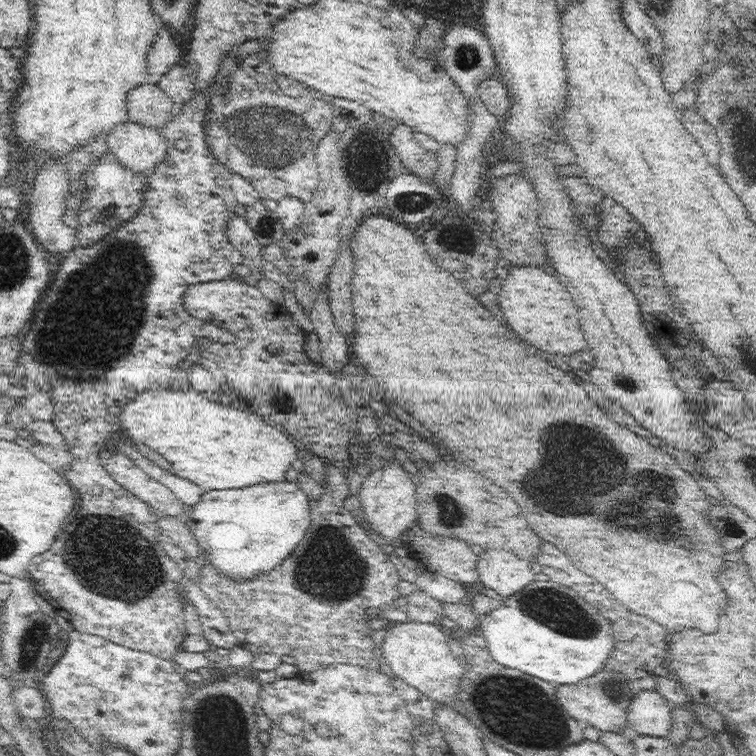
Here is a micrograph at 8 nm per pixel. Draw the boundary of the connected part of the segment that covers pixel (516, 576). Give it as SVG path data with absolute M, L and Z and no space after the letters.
M501 550L484 552L477 562L479 581L504 602L536 580L530 565Z

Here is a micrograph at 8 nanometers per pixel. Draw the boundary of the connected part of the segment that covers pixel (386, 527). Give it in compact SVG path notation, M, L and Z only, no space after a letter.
M388 461L382 468L372 471L364 478L358 498L366 514L368 527L378 534L394 540L396 544L403 542L406 532L416 525L417 498L414 476L400 461Z

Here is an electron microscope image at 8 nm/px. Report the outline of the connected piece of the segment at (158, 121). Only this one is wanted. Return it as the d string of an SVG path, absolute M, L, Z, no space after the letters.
M147 80L131 89L125 99L127 116L131 120L162 129L178 110L176 103L166 95L159 83Z

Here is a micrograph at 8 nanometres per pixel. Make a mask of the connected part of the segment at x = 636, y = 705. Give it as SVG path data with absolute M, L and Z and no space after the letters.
M657 690L639 692L632 704L627 724L639 736L667 738L672 730L673 712L664 695Z

